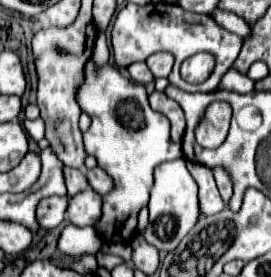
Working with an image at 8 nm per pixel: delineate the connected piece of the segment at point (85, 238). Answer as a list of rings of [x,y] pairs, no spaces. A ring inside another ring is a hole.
[[[68,224],[60,234],[58,250],[64,252],[64,254],[70,254],[70,256],[86,254],[86,252],[96,254],[100,250],[100,244],[102,244],[102,240],[96,238],[92,226],[80,228],[80,226]]]

